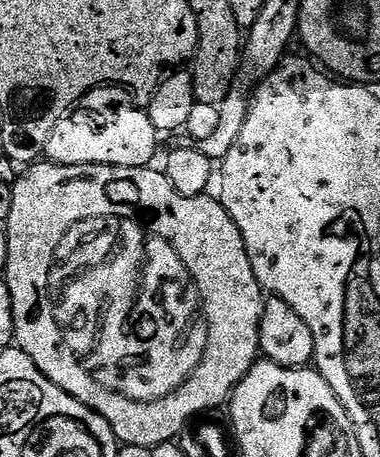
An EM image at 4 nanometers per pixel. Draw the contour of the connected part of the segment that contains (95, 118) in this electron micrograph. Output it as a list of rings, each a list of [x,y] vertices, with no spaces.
[[[123,87],[91,89],[50,135],[44,157],[55,165],[113,165],[142,169],[153,164],[158,134],[147,112],[132,105],[133,94]]]

